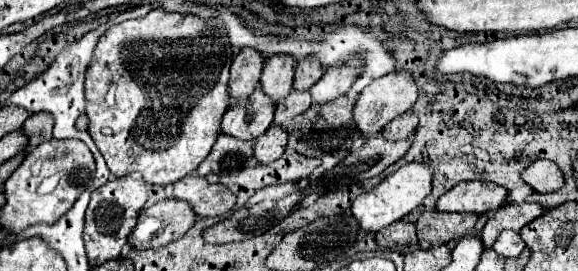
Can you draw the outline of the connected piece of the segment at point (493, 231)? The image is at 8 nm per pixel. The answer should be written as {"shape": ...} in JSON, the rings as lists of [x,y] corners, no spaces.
{"shape":[[[511,203],[511,205],[505,205],[501,207],[485,225],[483,233],[481,233],[481,239],[483,239],[483,245],[485,249],[489,249],[495,239],[499,237],[501,231],[505,229],[513,229],[513,231],[521,231],[527,223],[531,223],[533,219],[537,219],[539,215],[543,215],[545,207],[541,203]]]}

